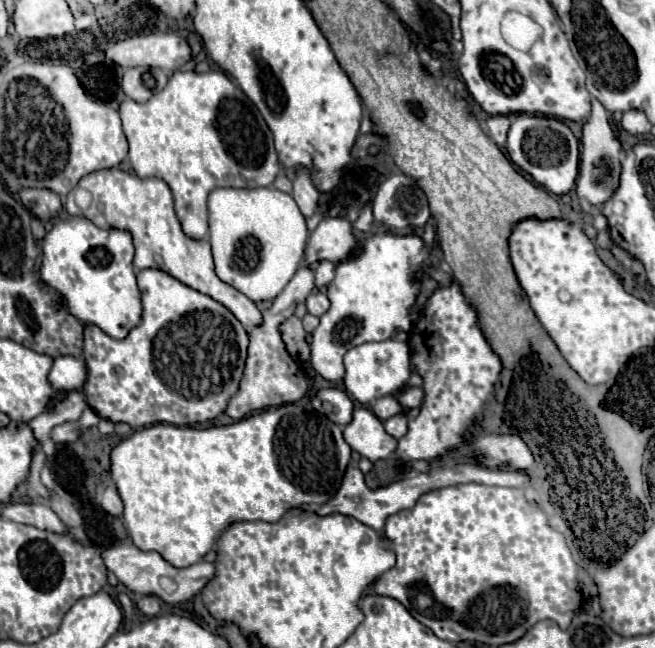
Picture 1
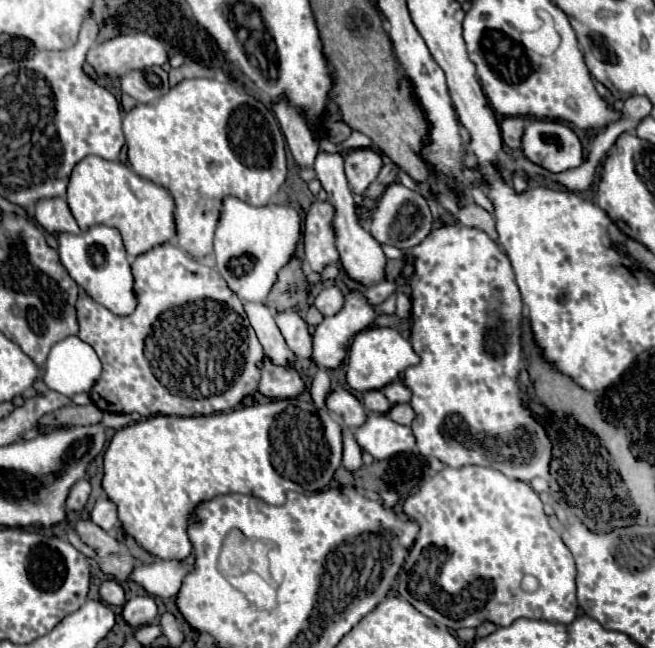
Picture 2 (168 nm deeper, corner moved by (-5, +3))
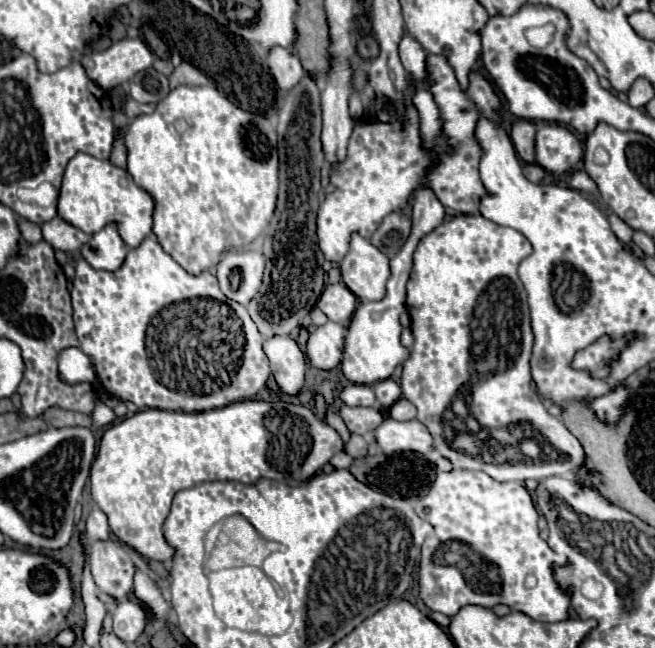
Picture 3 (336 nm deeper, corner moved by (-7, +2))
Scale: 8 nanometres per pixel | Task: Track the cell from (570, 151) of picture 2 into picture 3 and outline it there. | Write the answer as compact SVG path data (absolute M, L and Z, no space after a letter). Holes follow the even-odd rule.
M546 122L536 132L536 162L550 172L566 174L582 162L582 146L566 126Z

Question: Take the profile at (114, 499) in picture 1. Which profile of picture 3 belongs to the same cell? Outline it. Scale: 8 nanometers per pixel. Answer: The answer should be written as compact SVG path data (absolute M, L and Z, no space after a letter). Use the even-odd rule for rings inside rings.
M94 508L94 510L88 514L86 532L88 532L88 538L90 538L92 542L94 542L94 540L106 540L106 538L110 536L108 516L106 516L100 508Z

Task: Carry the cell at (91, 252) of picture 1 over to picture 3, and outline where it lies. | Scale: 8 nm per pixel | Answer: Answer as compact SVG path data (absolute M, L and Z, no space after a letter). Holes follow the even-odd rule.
M104 226L92 234L90 240L80 248L80 256L94 270L118 270L126 258L126 244L122 242L116 226Z

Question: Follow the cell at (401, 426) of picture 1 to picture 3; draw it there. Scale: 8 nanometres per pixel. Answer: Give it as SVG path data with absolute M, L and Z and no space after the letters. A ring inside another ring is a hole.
M400 398L392 408L390 408L390 418L394 420L414 420L416 418L416 410L414 404L408 402L406 398Z

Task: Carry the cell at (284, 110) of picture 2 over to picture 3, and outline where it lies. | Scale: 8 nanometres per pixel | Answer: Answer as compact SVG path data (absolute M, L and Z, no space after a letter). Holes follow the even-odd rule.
M282 48L270 50L268 64L270 64L270 72L282 92L292 90L304 76L304 68L302 68L300 60L294 54L290 54L288 50L282 50Z

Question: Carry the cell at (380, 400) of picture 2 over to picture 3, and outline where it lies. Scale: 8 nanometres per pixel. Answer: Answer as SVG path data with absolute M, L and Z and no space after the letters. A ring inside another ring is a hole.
M350 384L340 392L340 400L348 406L378 406L376 394L370 386L358 386L358 384Z

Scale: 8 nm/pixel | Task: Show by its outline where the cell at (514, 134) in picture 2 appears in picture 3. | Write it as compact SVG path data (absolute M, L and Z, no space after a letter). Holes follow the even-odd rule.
M518 120L510 130L510 138L518 158L530 164L534 162L534 136L536 136L536 126L528 120Z

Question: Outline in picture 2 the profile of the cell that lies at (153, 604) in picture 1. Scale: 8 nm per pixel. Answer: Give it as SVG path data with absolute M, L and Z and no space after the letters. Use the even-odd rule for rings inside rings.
M132 597L124 603L122 607L122 619L126 621L126 625L138 629L144 625L150 625L158 615L158 607L154 603L152 597Z

